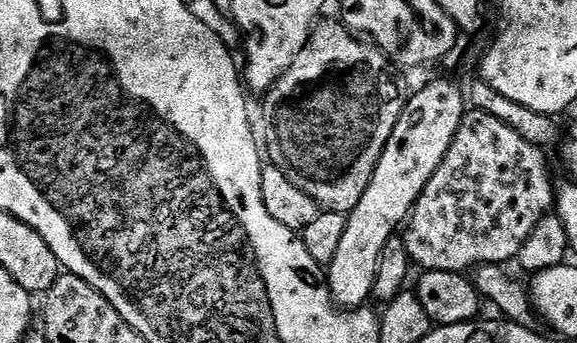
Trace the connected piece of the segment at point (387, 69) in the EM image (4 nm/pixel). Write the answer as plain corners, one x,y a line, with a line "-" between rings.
337,20
324,21
311,28
310,38
306,40
306,46
302,48
300,55
294,57
294,62
288,67
288,71
284,71
284,75
280,75
280,79
272,86
270,92
265,94
263,101
266,102
262,105
262,125
266,128
264,153
269,164
278,167
287,180
296,183
296,187
300,187
300,191
308,194
323,210
348,215
356,207
356,203
360,203
364,191
368,191
368,183
372,183
376,163
380,163
380,155
392,135
392,127
396,127
396,119
400,119
402,114
404,93
402,97
402,85
398,82
399,66
395,65
377,45
369,40
359,39

